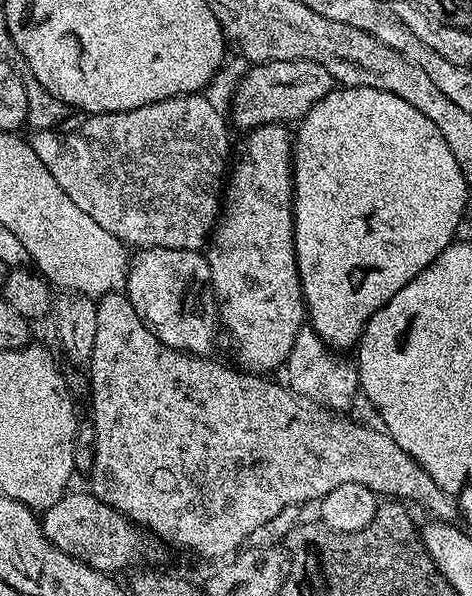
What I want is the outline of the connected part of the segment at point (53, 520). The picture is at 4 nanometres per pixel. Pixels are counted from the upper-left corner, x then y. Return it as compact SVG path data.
M83 489L73 495L63 495L56 505L47 507L41 516L42 532L64 553L74 559L80 559L97 571L118 573L121 567L126 567L136 559L142 559L154 551L151 536L131 519L112 509L107 503L102 503L89 490Z

